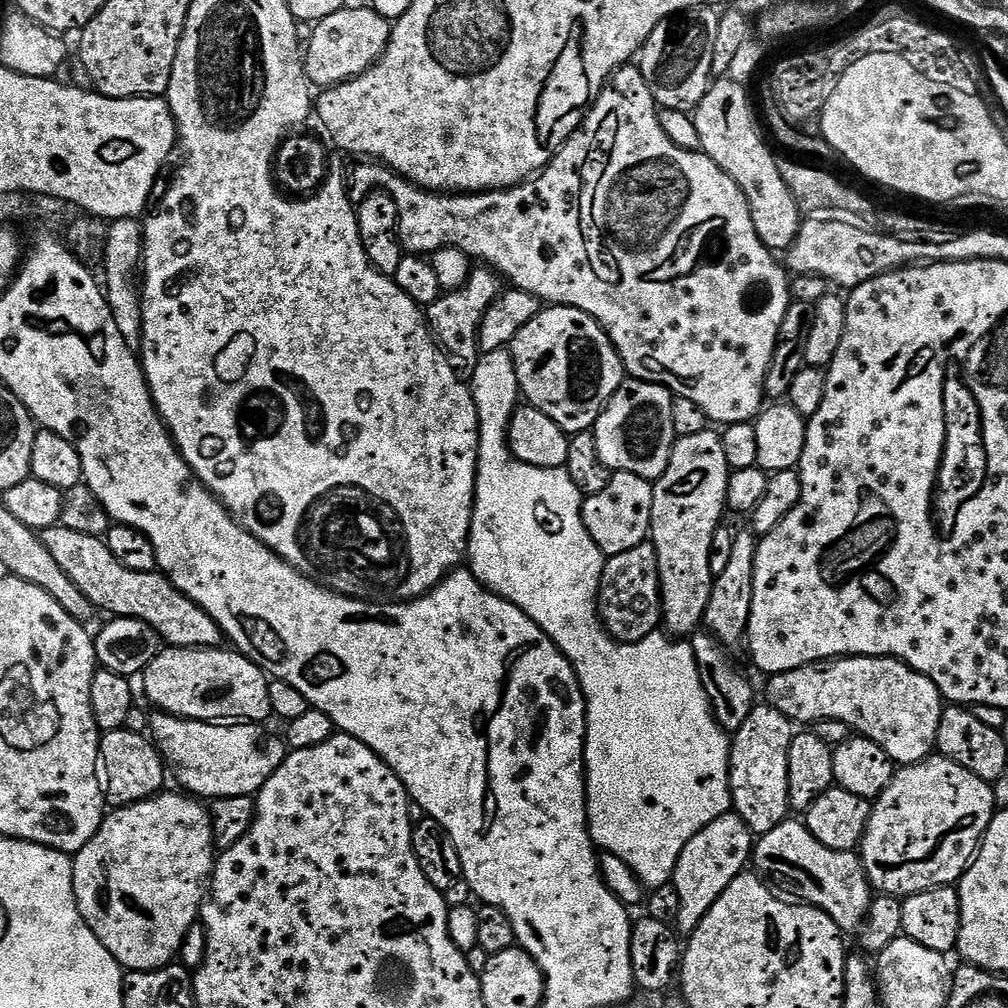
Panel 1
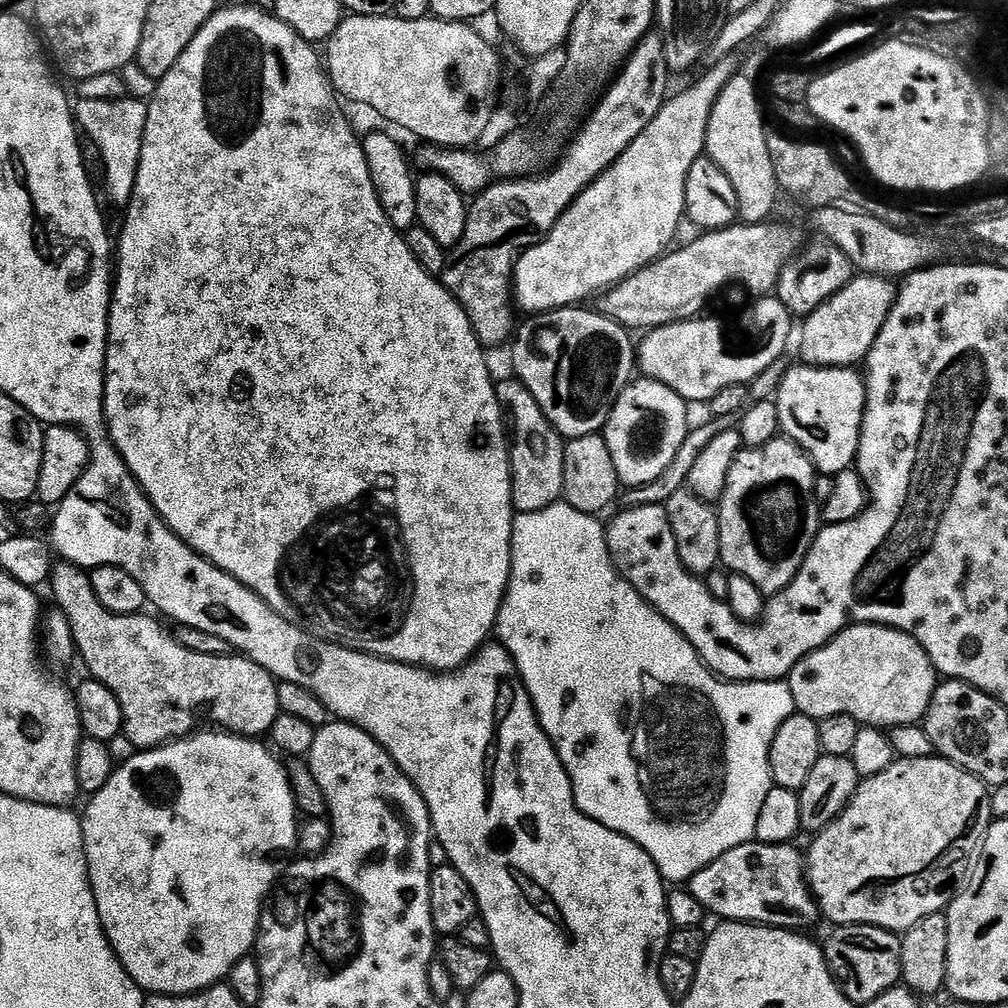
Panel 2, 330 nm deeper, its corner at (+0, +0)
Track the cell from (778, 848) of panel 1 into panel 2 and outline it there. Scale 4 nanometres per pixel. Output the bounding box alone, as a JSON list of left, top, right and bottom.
[690,842,821,930]

